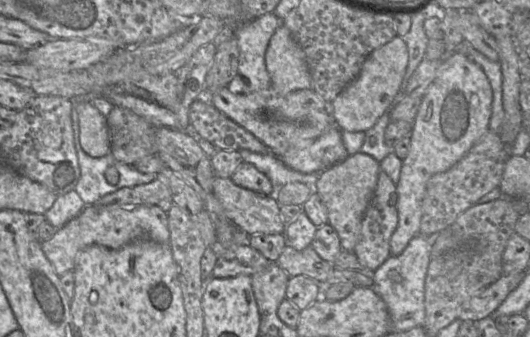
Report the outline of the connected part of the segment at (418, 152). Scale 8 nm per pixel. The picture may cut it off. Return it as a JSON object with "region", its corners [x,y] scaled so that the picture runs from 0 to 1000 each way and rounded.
{"region":[[[858,154],[826,202],[819,240],[794,291],[774,395],[775,436],[758,478],[755,528],[747,546],[751,668],[736,709],[736,751],[755,757],[774,712],[792,691],[796,596],[808,534],[823,513],[847,504],[923,386],[928,338],[930,270],[909,202],[872,157]]]}

